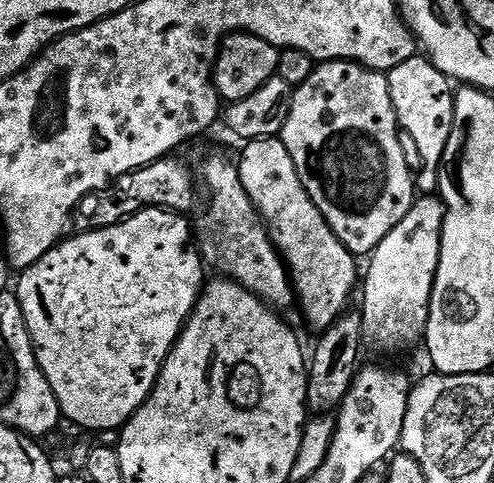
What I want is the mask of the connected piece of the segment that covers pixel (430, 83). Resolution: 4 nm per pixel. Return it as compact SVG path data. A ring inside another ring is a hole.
M415 57L396 65L388 72L388 78L390 96L399 128L409 142L410 139L414 142L414 151L418 154L419 161L422 162L422 172L419 170L416 175L417 190L422 193L437 192L438 169L442 166L448 137L452 137L456 94L452 80L440 69L434 67L426 57Z

